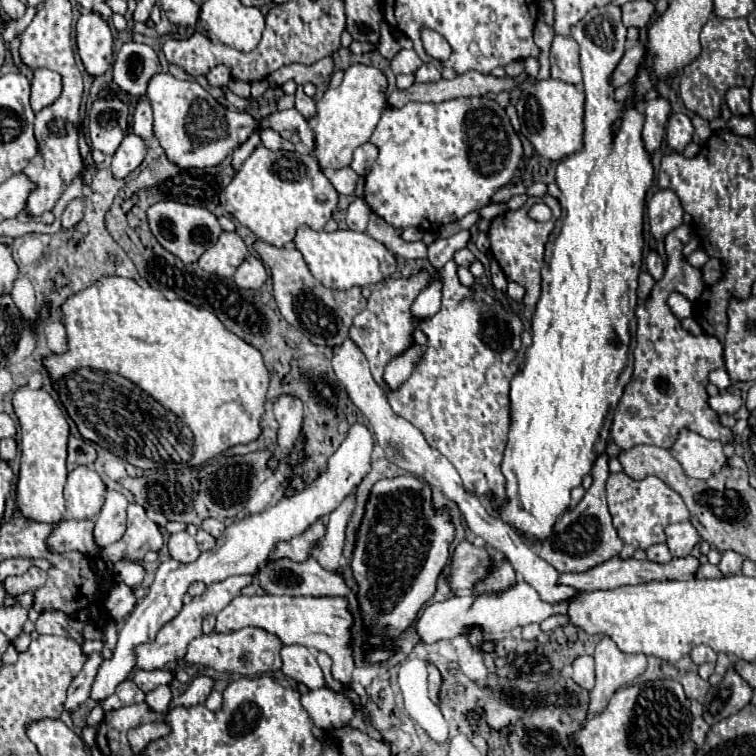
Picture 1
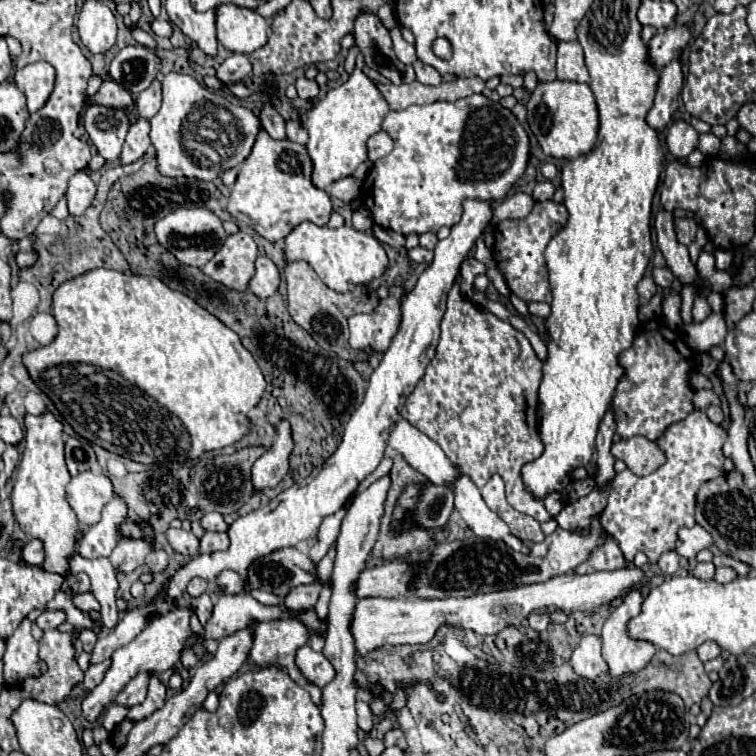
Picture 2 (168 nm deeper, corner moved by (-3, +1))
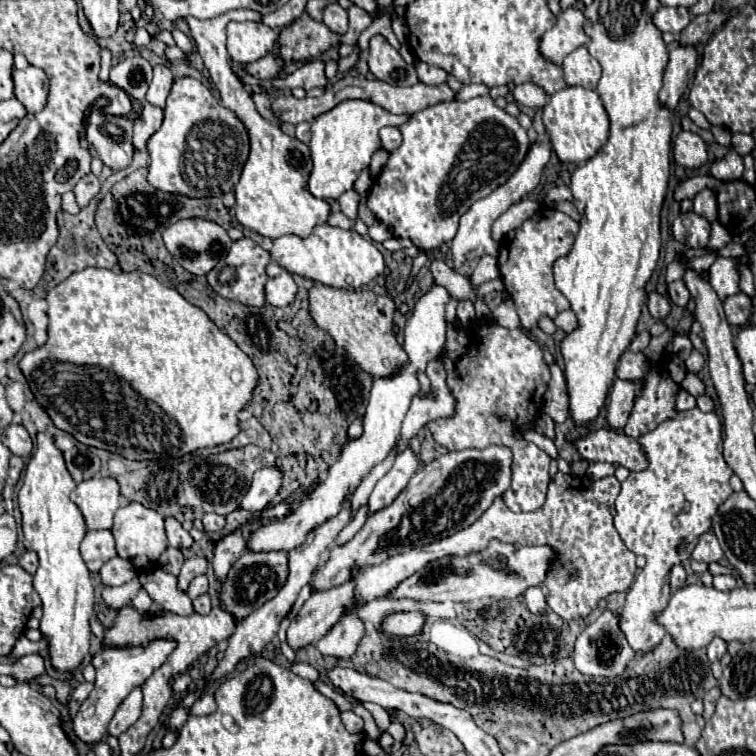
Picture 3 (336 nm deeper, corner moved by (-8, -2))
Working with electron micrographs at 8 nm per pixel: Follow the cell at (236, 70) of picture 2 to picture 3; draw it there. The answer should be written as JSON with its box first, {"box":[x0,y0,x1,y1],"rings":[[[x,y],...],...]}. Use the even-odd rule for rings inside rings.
{"box":[245,53,283,79],"rings":[[[269,53],[269,55],[265,55],[265,57],[259,59],[259,61],[247,63],[247,65],[245,65],[245,71],[247,71],[249,75],[253,75],[255,79],[271,79],[271,77],[277,77],[277,73],[281,71],[281,65],[283,65],[283,63]]]}

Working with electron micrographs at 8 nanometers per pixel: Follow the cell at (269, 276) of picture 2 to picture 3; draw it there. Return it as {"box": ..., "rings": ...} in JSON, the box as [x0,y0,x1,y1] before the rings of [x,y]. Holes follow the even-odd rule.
{"box":[265,261,297,307],"rings":[[[275,261],[267,265],[267,285],[265,285],[265,299],[275,307],[285,307],[295,299],[297,285],[293,277]]]}

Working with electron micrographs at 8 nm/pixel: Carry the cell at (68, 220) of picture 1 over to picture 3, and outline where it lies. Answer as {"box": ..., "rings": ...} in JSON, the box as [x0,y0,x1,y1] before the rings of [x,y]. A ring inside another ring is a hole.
{"box":[73,173,101,207],"rings":[[[93,173],[81,177],[81,181],[73,189],[73,193],[77,197],[77,205],[79,207],[87,207],[89,201],[99,193],[99,187],[101,187],[101,183],[99,183],[99,179]]]}

